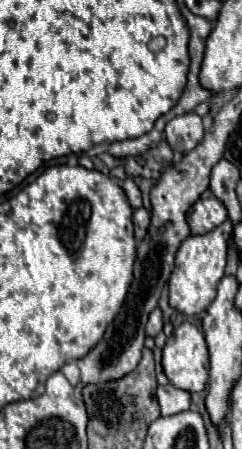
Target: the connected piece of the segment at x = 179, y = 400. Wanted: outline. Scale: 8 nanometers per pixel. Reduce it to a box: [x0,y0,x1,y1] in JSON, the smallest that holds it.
[157,384,191,416]

